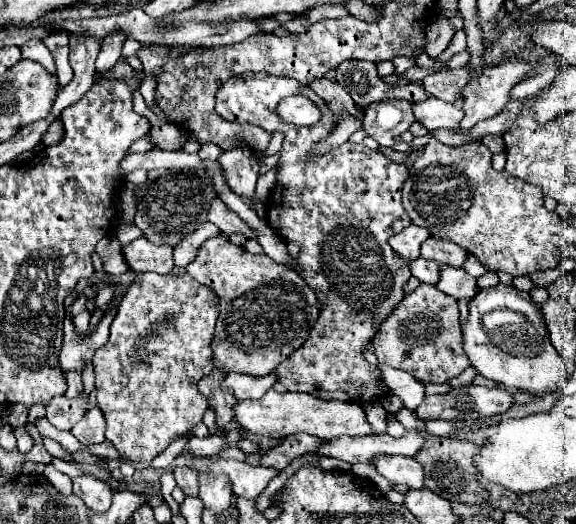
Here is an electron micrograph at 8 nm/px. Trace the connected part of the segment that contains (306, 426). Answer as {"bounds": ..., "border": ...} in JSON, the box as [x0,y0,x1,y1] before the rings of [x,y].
{"bounds":[233,389,371,439],"border":[[[269,389],[261,399],[253,401],[235,401],[233,405],[235,421],[251,431],[265,437],[287,437],[293,433],[309,433],[323,439],[337,439],[343,435],[361,435],[357,431],[371,433],[371,427],[365,419],[363,407],[357,403],[341,403],[341,401],[323,401],[319,397],[307,393],[277,393]]]}

